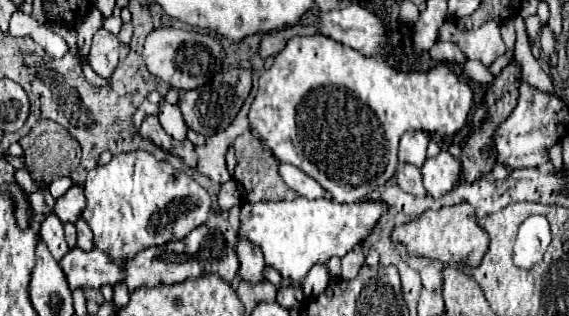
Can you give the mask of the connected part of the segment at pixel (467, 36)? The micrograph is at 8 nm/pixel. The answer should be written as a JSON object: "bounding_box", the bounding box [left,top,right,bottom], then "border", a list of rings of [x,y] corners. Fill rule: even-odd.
{"bounding_box":[438,20,506,66],"border":[[[450,20],[442,24],[438,40],[454,42],[468,60],[480,60],[484,66],[490,66],[498,56],[506,52],[506,46],[500,38],[500,26],[494,20],[484,22],[480,28],[460,32]]]}

